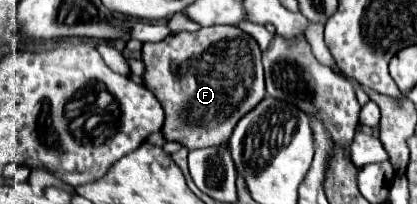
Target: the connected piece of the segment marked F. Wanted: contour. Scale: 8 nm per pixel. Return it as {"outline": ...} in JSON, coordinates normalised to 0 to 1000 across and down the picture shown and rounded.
{"outline":[[[501,127],[501,137],[482,137],[472,157],[410,157],[396,196],[386,206],[353,206],[343,216],[343,304],[348,304],[348,422],[376,471],[376,490],[386,500],[391,539],[396,539],[396,608],[391,608],[391,657],[400,686],[424,686],[434,706],[444,706],[453,735],[463,725],[492,725],[492,716],[530,716],[544,706],[564,608],[602,539],[612,529],[612,510],[621,510],[621,490],[635,480],[635,402],[631,402],[631,324],[626,324],[626,245],[621,216],[612,206],[612,186],[602,186],[592,157],[583,157],[568,127]]]}

